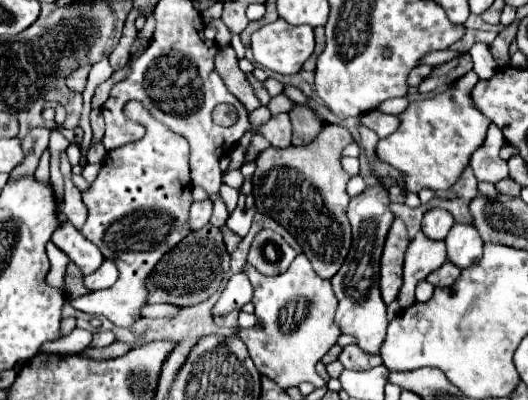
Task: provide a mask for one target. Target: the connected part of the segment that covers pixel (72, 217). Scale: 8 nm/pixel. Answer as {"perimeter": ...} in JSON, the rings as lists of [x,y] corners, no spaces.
{"perimeter":[[[61,153],[61,173],[65,179],[65,197],[63,197],[63,215],[71,225],[81,229],[87,217],[87,207],[81,199],[81,191],[71,181],[71,163],[67,161],[67,153]]]}

